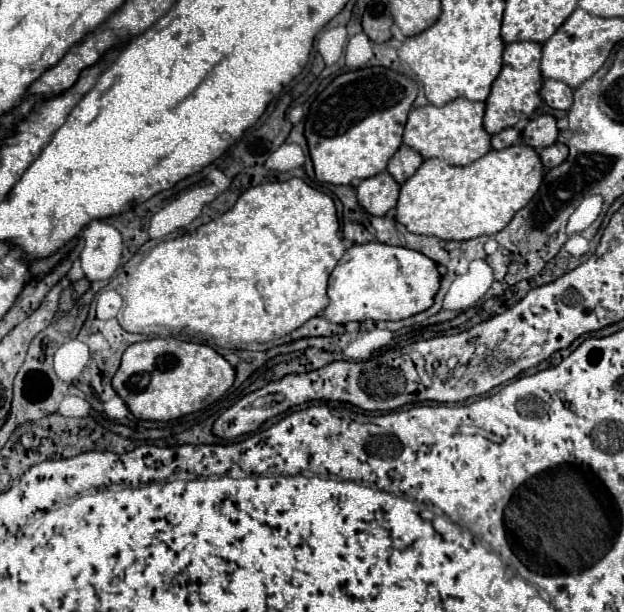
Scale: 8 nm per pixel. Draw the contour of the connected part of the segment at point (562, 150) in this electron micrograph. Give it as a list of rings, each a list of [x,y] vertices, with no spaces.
[[[554,143],[554,145],[540,151],[540,161],[546,169],[558,167],[566,157],[568,157],[568,147],[562,143]]]

